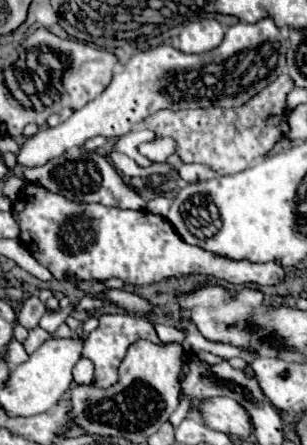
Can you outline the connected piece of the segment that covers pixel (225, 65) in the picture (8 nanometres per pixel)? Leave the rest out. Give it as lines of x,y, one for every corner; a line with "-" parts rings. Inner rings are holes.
267,16
255,24
247,22
237,22
235,26
229,26
225,32
225,38
219,48
203,54
185,54
175,50
173,46
157,46
149,48
145,52
135,54
123,68
123,72
117,72
111,80
111,84
101,92
95,100
87,102
81,110
75,110
69,120
55,128
45,128
39,130
35,136
31,136
23,146
21,152
17,154
19,164
23,166
41,166
47,160
61,156
73,146
83,146
89,138
95,136
105,136
105,138
115,138
123,136
131,130
133,124
141,122
149,114
161,110
161,108
171,108
171,110
187,110
187,108
209,108
209,106
221,106
221,108
233,108
241,106
247,100
251,100
255,94
259,94
265,86
269,86
279,74
287,72
285,64
285,52
287,52
287,40
281,36
279,28
275,22

